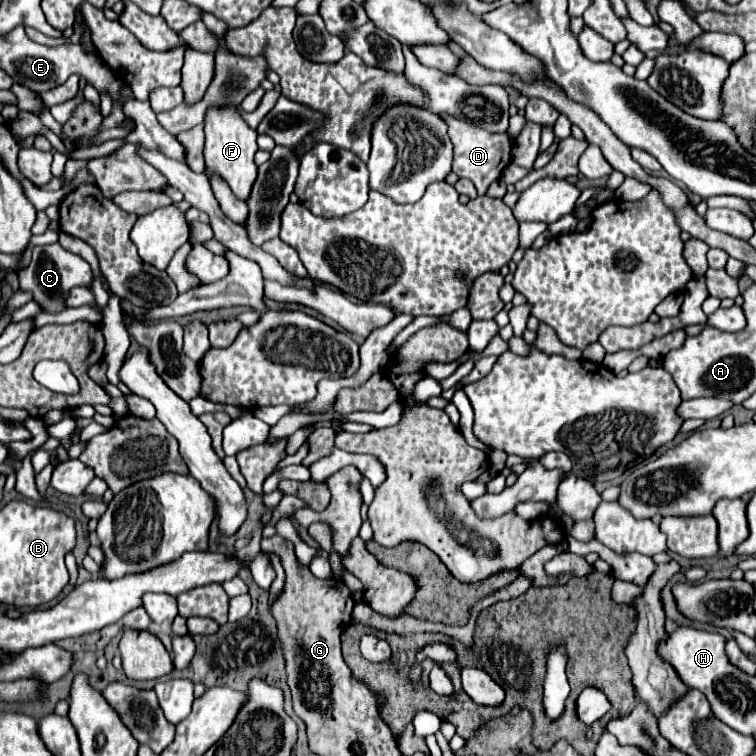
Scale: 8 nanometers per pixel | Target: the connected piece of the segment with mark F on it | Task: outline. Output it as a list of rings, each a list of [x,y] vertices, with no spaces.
[[[226,106],[226,108],[208,108],[204,118],[204,132],[206,132],[206,148],[204,148],[206,174],[208,176],[218,174],[222,180],[226,180],[226,184],[240,200],[246,200],[250,196],[250,188],[258,174],[256,172],[258,166],[254,164],[254,154],[258,150],[256,130],[252,130],[244,122],[236,106]]]

